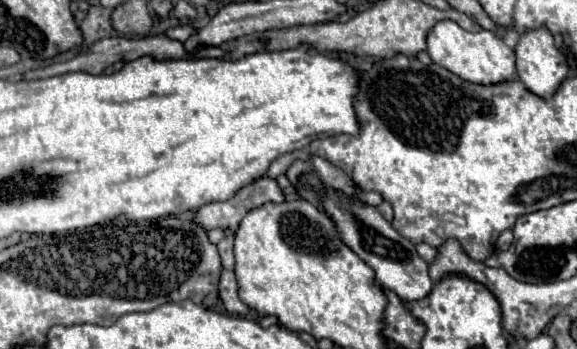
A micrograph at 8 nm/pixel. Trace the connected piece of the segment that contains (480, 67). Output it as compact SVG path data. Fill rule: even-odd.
M440 20L428 30L426 44L428 44L426 50L434 64L450 70L452 74L458 74L460 78L466 78L468 82L494 84L494 82L512 80L516 76L514 50L508 48L502 38L498 38L488 30L472 34L462 30L454 20Z

